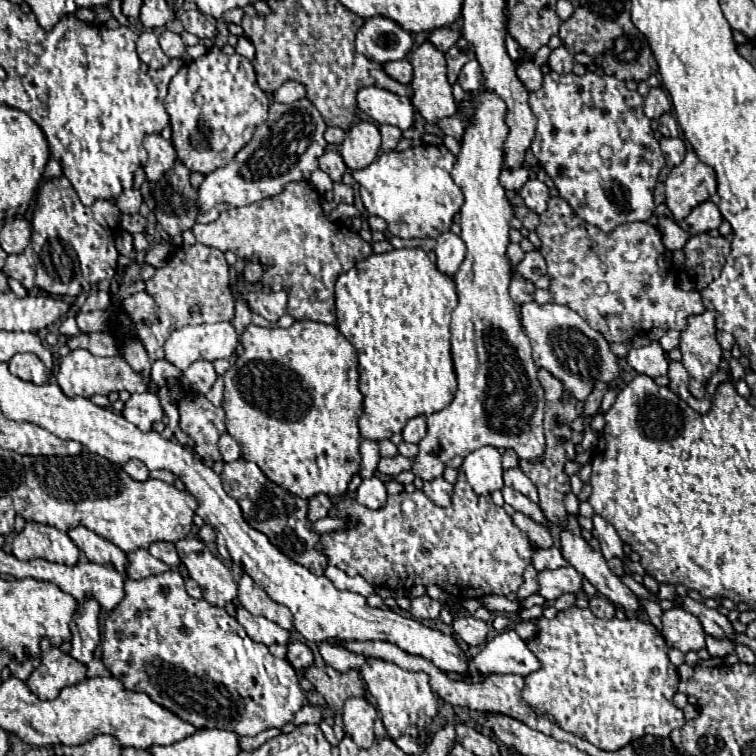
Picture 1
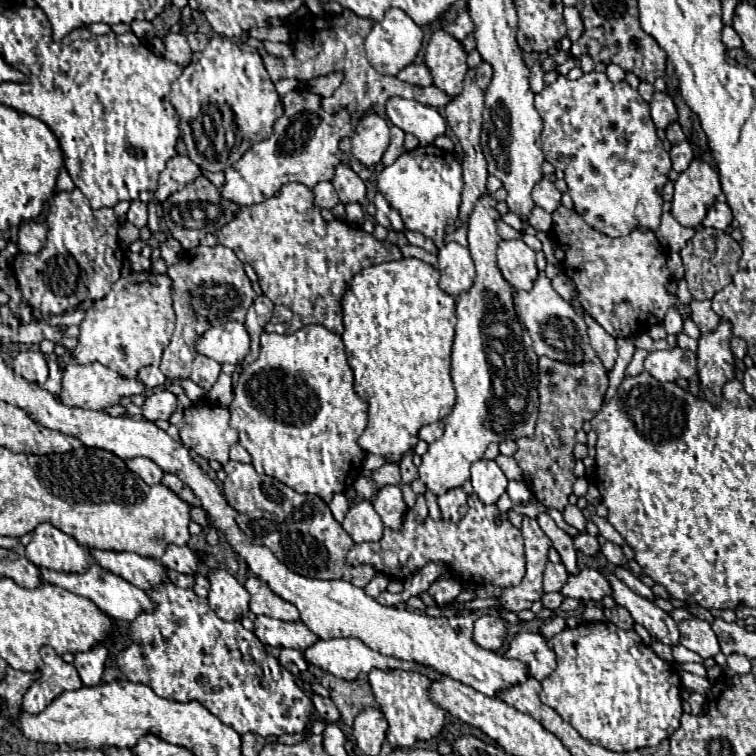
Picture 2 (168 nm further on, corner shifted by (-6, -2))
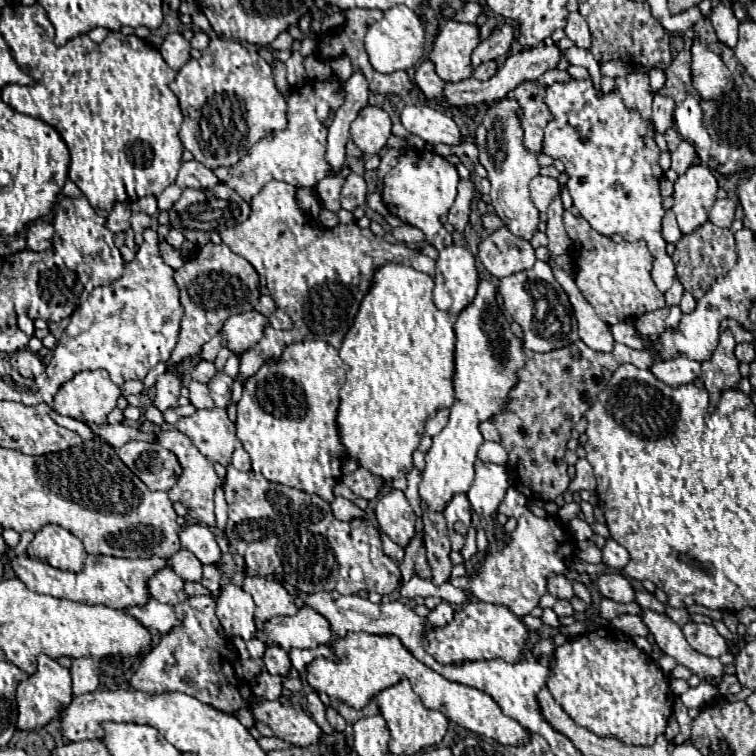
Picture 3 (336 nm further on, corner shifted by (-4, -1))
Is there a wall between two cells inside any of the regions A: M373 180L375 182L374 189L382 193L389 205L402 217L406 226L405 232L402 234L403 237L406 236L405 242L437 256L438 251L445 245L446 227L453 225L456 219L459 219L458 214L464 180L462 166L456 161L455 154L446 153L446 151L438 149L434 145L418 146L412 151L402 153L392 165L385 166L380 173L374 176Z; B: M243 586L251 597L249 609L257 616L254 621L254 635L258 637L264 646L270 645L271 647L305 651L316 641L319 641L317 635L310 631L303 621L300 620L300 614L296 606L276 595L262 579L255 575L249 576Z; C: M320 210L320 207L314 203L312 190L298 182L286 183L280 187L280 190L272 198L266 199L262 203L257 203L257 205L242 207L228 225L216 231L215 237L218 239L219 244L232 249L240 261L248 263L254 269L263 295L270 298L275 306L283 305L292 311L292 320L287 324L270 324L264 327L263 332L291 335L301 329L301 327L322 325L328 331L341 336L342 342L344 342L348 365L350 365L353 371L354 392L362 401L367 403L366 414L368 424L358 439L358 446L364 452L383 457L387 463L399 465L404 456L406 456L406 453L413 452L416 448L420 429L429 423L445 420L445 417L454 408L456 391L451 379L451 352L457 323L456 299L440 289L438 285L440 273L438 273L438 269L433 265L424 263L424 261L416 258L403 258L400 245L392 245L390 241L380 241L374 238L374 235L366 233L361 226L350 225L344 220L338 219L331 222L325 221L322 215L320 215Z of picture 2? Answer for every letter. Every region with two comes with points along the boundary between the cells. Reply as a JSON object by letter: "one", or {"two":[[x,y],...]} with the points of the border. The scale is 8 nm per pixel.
{"A":{"two":[[405,230],[410,229],[422,232],[433,242],[438,250]]},"B":{"two":[[257,616],[264,614],[287,621],[299,620]]},"C":{"two":[[402,258],[364,267],[349,281],[341,300],[343,324],[341,335]]}}

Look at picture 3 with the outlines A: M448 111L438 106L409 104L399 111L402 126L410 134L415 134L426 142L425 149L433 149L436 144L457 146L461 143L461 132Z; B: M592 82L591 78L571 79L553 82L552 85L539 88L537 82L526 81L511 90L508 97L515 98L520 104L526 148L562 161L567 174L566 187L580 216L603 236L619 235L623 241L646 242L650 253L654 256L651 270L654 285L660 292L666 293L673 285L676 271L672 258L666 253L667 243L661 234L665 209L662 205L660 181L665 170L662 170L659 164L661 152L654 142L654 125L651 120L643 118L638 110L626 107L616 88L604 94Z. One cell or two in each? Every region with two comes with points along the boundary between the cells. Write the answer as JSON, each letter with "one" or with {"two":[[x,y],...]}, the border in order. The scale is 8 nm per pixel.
{"A":"one","B":{"two":[[545,88],[542,100],[550,114],[550,118],[542,128],[541,151]]}}

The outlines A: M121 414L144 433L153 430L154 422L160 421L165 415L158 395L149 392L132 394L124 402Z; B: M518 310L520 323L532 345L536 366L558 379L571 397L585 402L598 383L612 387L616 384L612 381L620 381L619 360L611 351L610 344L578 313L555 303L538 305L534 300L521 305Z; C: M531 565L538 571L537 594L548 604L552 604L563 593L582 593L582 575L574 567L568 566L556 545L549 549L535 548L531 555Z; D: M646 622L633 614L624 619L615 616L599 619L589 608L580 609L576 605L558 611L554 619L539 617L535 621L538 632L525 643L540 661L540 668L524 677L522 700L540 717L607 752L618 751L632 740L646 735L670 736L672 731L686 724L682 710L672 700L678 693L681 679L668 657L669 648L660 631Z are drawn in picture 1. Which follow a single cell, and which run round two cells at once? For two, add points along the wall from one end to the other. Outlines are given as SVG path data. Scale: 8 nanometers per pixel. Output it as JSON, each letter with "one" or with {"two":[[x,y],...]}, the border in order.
{"A":"one","B":"one","C":{"two":[[567,566],[559,566],[552,569],[545,568],[538,572]]},"D":"one"}

